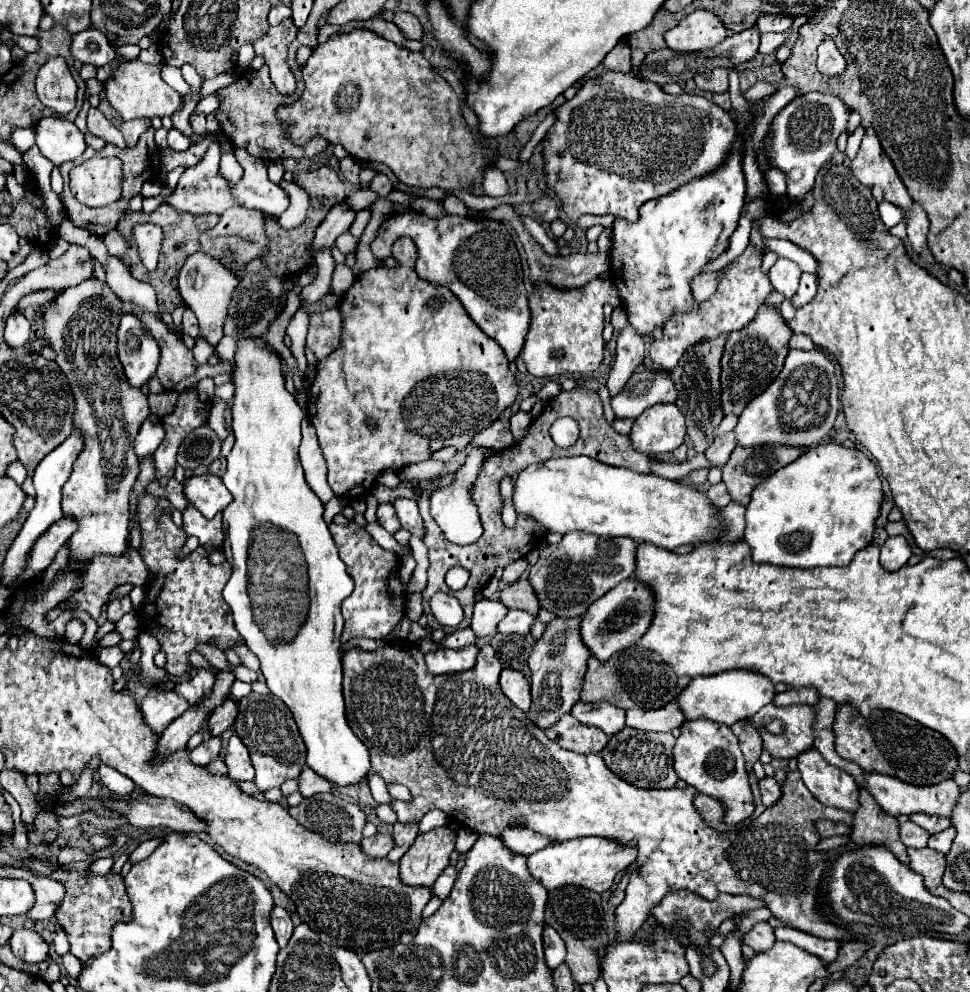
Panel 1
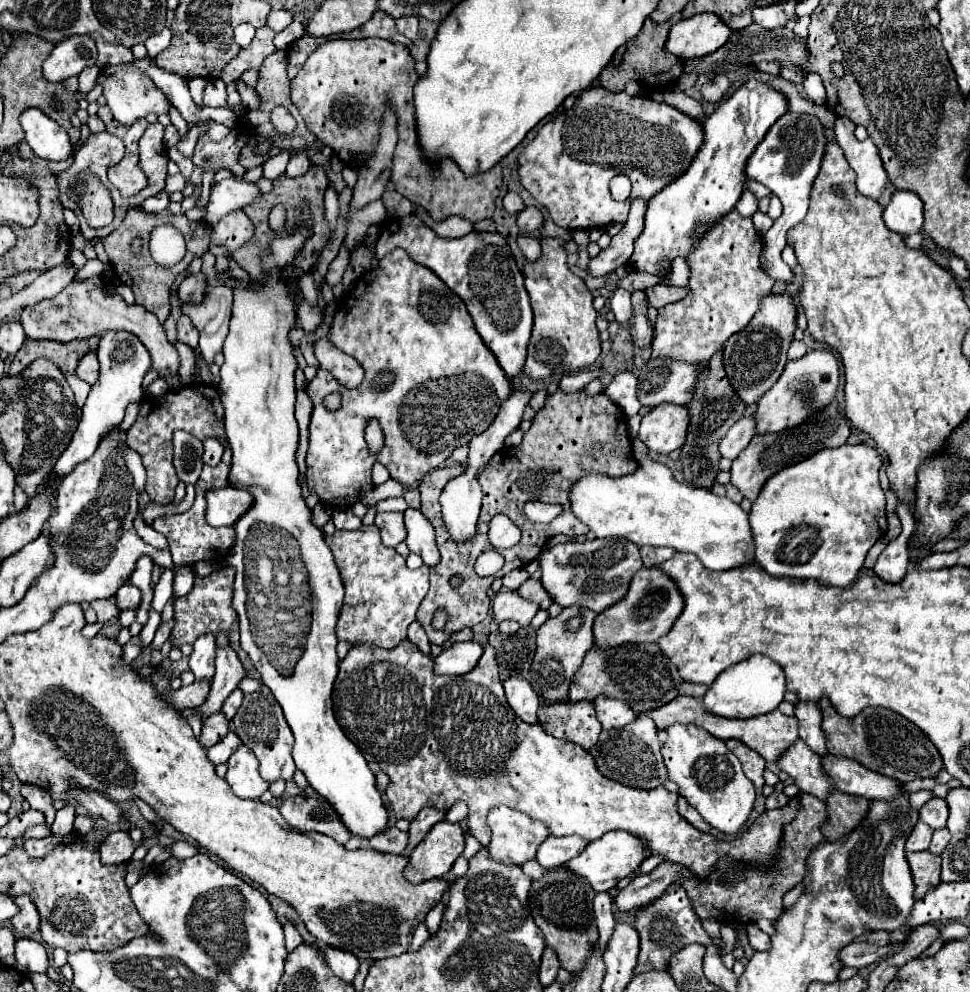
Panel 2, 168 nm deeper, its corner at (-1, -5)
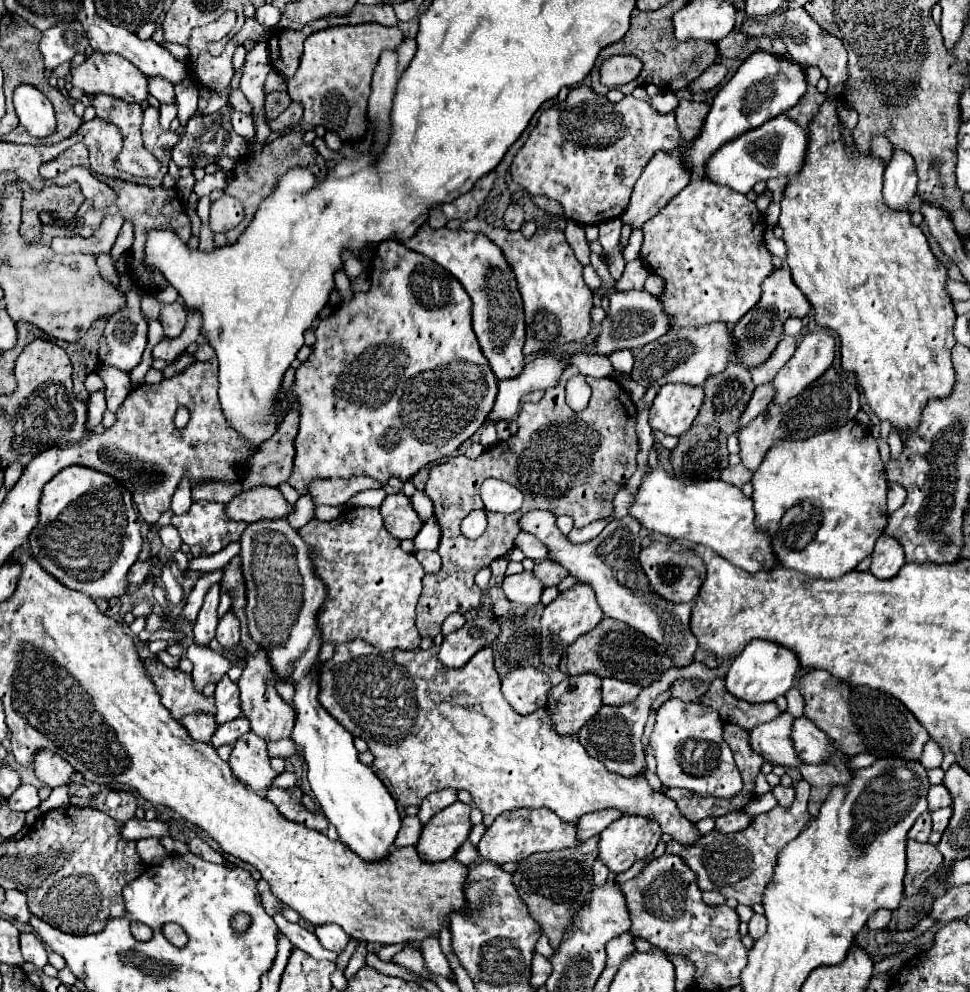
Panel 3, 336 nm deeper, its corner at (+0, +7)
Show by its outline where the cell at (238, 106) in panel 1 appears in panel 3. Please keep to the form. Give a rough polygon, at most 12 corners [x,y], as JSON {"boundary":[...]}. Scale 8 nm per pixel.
{"boundary":[[273,91],[265,97],[265,113],[275,119],[291,105],[287,93]]}

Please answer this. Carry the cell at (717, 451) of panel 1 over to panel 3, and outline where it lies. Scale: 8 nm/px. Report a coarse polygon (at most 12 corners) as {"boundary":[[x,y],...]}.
{"boundary":[[773,383],[759,385],[741,417],[745,427],[773,401]]}

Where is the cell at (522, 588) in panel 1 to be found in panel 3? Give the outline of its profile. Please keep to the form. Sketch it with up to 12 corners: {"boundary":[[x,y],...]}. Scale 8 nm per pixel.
{"boundary":[[553,559],[537,563],[533,573],[545,587],[559,585],[569,575]]}

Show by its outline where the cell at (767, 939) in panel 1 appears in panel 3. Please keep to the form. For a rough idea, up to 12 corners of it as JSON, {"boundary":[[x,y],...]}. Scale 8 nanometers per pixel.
{"boundary":[[753,915],[749,935],[757,941],[765,935],[765,915]]}

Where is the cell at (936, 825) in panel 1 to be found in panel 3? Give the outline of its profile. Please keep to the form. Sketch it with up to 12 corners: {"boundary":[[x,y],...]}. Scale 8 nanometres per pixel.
{"boundary":[[931,785],[929,809],[949,807],[953,803],[945,785]]}

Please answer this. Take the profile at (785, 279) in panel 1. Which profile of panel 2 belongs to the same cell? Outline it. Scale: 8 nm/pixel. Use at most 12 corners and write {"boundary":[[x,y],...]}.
{"boundary":[[788,111],[748,159],[746,177],[783,205],[764,234],[762,269],[794,281],[780,259],[808,211],[826,133]]}

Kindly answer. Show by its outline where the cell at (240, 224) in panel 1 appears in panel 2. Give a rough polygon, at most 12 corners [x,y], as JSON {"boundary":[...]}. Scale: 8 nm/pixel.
{"boundary":[[244,211],[212,227],[210,251],[232,255],[254,233]]}

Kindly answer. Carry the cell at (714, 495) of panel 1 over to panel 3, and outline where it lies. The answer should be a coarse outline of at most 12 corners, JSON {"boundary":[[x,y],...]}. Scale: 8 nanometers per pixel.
{"boundary":[[743,463],[721,473],[723,481],[737,487],[749,483],[751,473]]}

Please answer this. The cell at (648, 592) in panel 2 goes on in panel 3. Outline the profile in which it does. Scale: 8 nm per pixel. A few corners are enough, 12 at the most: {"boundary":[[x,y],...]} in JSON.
{"boundary":[[651,541],[639,561],[651,587],[693,603],[707,573],[701,557]]}

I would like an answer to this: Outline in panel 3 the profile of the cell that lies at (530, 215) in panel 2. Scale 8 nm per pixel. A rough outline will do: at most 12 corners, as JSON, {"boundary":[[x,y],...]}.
{"boundary":[[511,203],[503,215],[509,231],[519,231],[525,213],[517,203]]}

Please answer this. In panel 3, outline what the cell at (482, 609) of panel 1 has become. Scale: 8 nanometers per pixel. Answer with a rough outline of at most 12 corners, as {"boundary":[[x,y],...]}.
{"boundary":[[533,571],[509,575],[503,591],[509,601],[537,605],[543,583]]}

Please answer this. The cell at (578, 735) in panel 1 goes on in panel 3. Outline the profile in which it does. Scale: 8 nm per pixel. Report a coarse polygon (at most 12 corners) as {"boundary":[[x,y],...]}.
{"boundary":[[601,677],[563,679],[547,699],[557,733],[577,733],[601,705]]}

